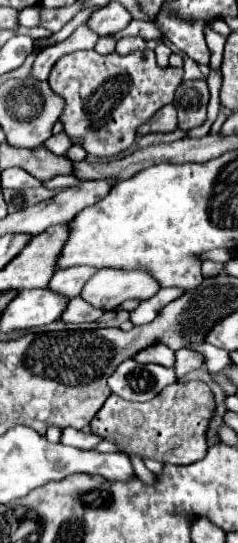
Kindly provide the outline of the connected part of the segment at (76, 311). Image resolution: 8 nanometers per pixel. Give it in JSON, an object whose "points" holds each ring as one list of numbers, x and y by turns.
{"points":[[73,297,71,305,67,305,67,313,63,313,61,321,65,323,83,323,83,321,97,321,103,313,107,313,107,309,99,309,93,307,91,303,87,303,81,297]]}

